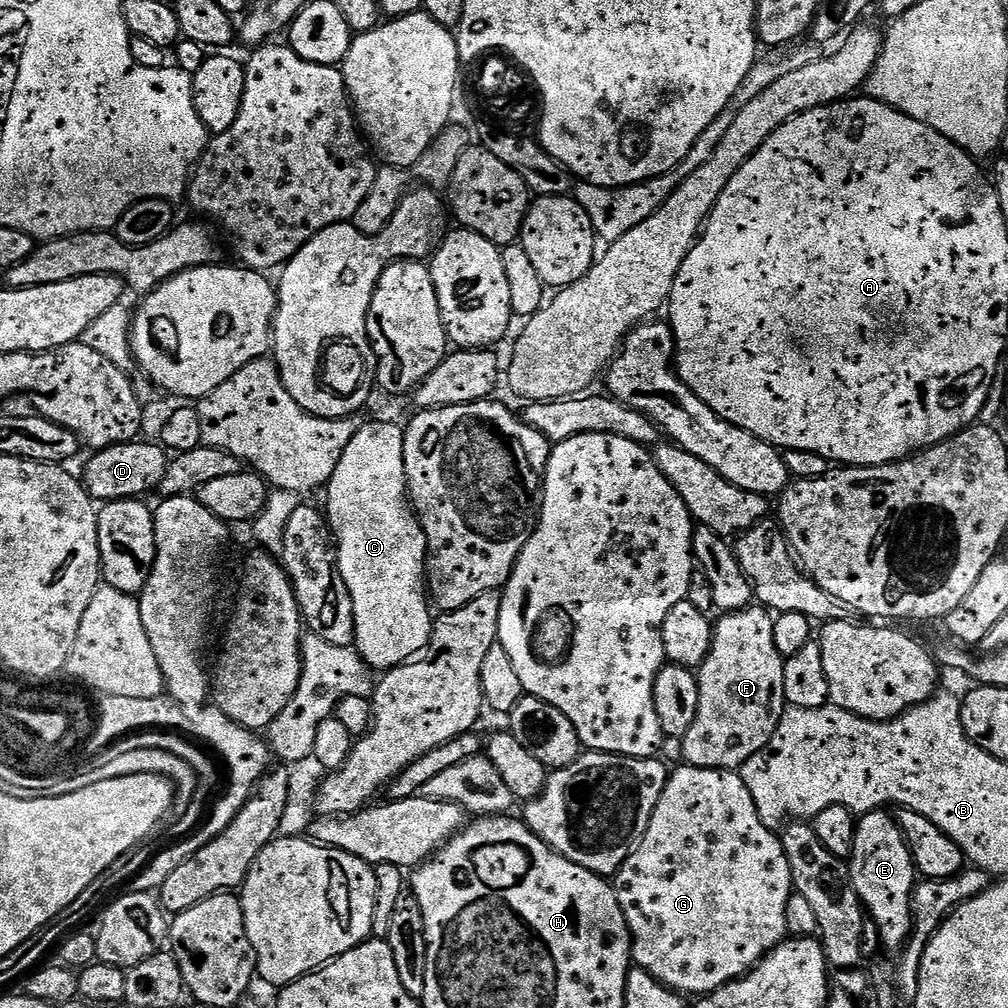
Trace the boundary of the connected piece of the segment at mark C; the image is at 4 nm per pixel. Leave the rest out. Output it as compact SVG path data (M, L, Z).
M392 420L361 423L326 485L327 492L328 525L336 537L342 582L346 582L346 590L350 590L350 602L354 606L354 647L373 670L387 670L407 664L421 655L427 646L432 636L434 615L426 595L428 543L420 519L412 511L408 494L404 469L404 428Z

